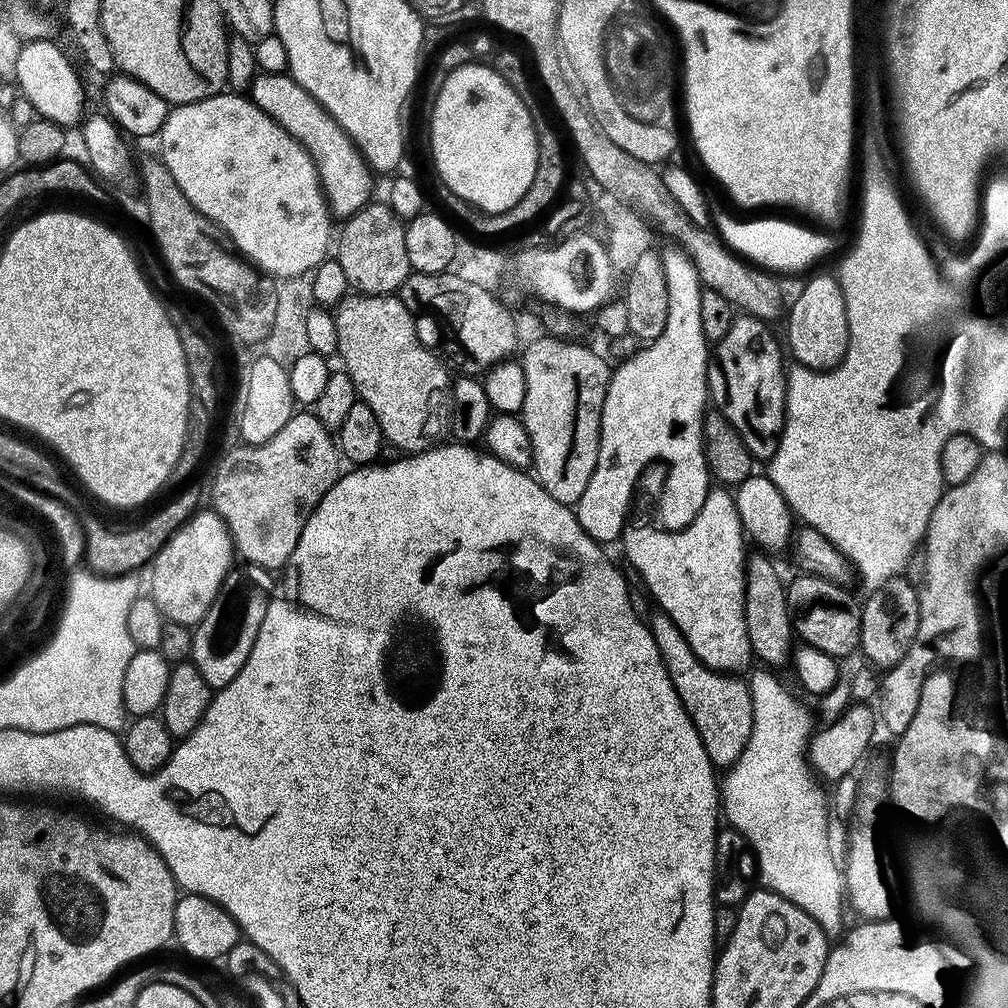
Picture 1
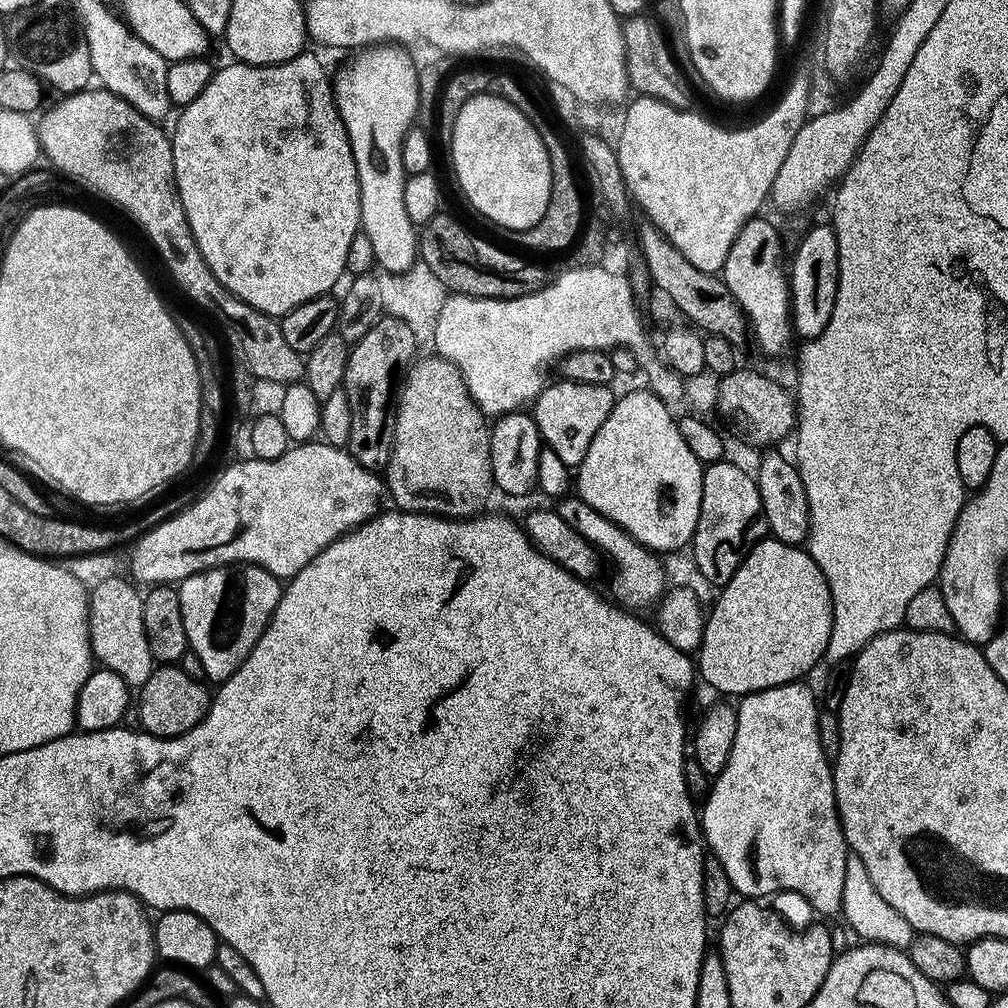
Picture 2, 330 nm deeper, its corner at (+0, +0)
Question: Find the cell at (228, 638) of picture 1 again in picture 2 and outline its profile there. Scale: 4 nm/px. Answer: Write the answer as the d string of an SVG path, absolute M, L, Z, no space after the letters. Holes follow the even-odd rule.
M258 564L225 566L208 568L205 572L179 581L178 591L182 602L182 622L186 626L188 647L191 652L198 654L198 662L202 662L205 677L209 681L212 679L216 680L215 682L223 682L239 670L242 662L246 662L250 650L254 650L258 638L266 630L268 620L280 601L282 580Z

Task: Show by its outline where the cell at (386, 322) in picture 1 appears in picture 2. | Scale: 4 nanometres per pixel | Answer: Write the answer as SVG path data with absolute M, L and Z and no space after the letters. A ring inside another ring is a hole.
M439 354L417 359L398 388L392 457L382 479L401 512L471 518L481 515L494 493L489 421L472 401L464 375Z

